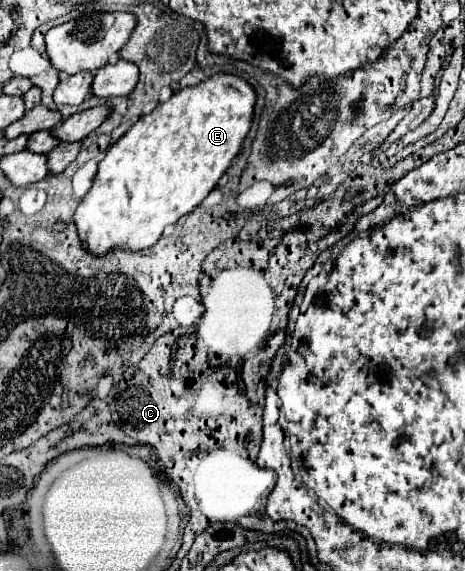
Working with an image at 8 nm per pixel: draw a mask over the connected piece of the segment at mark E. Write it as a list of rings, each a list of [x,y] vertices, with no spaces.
[[[218,73],[210,79],[176,91],[166,103],[160,103],[148,115],[142,115],[98,163],[98,173],[88,195],[80,201],[74,221],[78,235],[92,255],[104,255],[110,249],[140,251],[152,247],[166,225],[176,223],[180,217],[194,211],[208,193],[218,185],[220,177],[228,171],[230,161],[240,153],[244,139],[252,127],[256,105],[256,91],[238,75]]]

